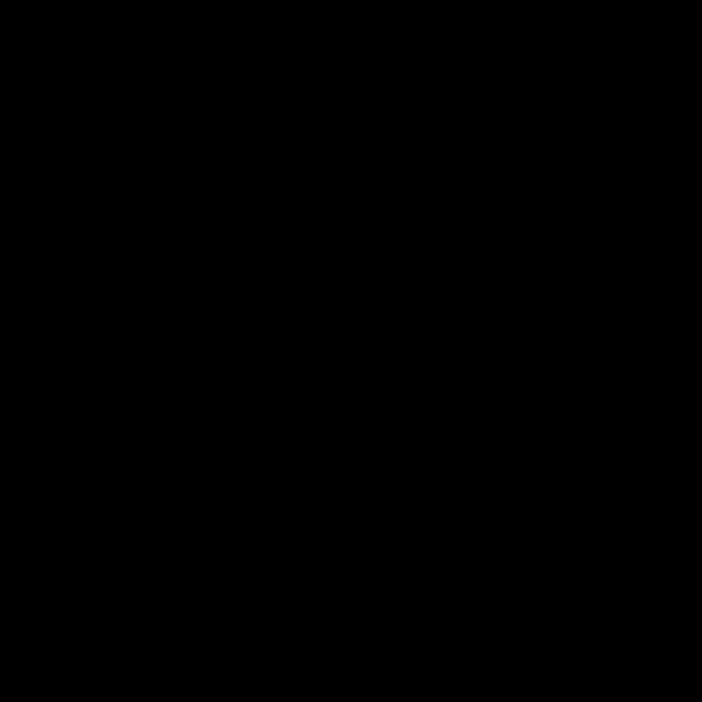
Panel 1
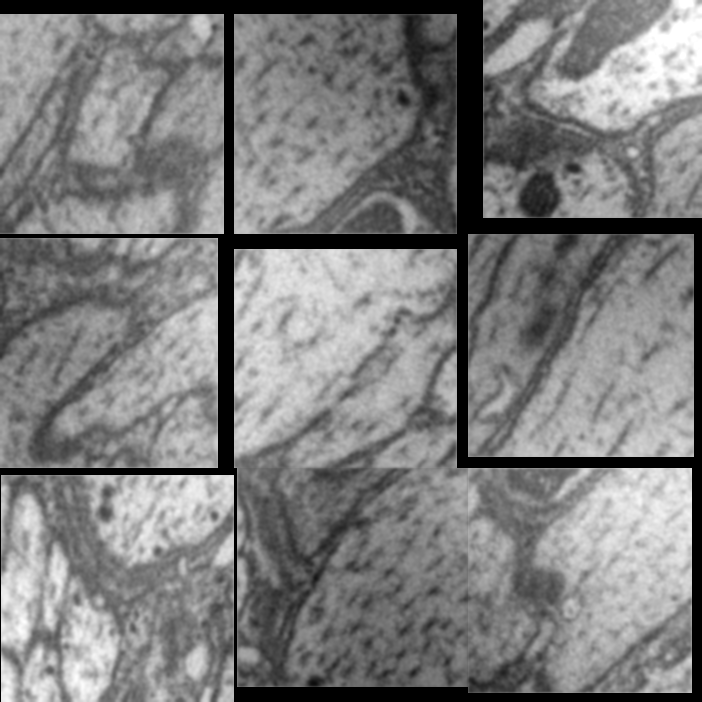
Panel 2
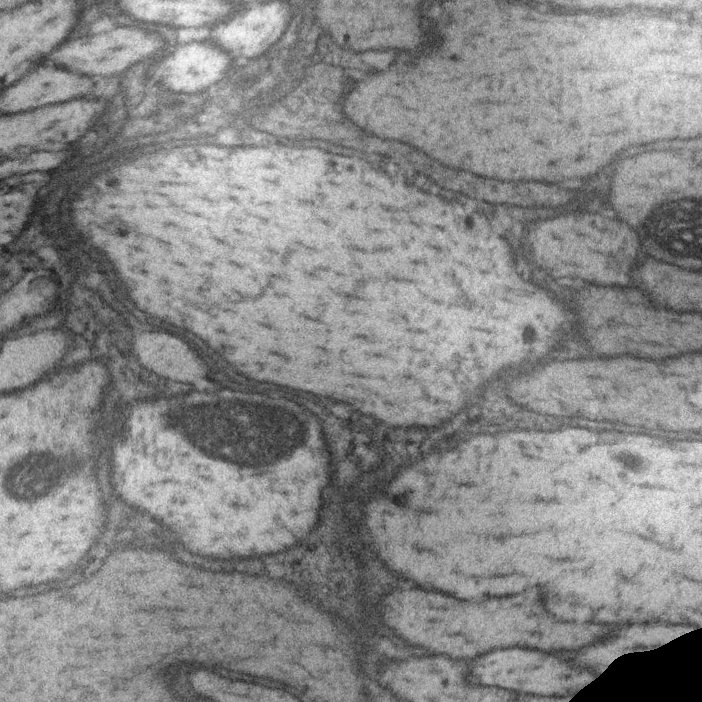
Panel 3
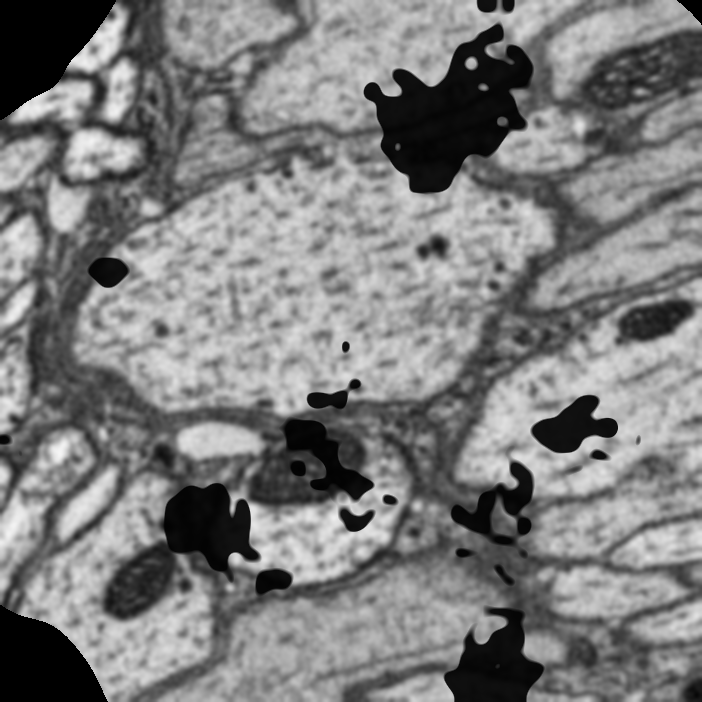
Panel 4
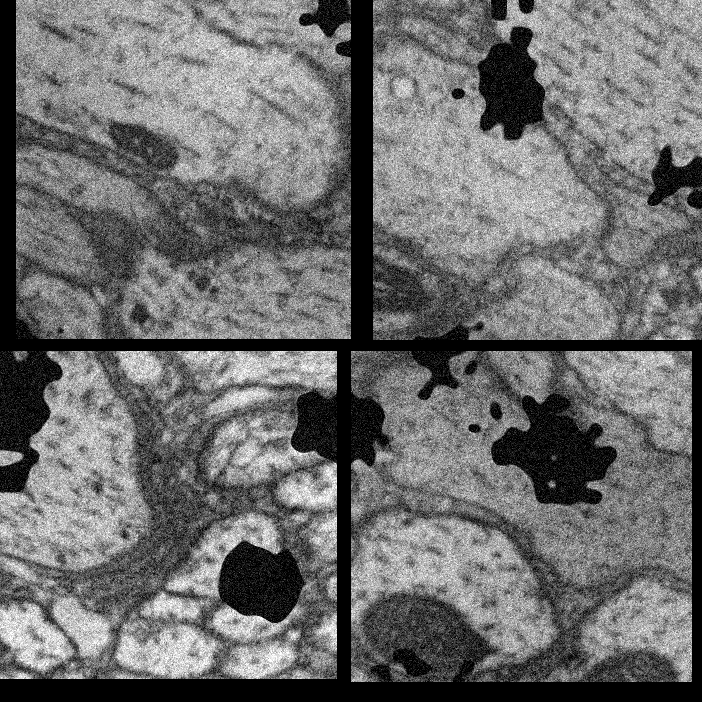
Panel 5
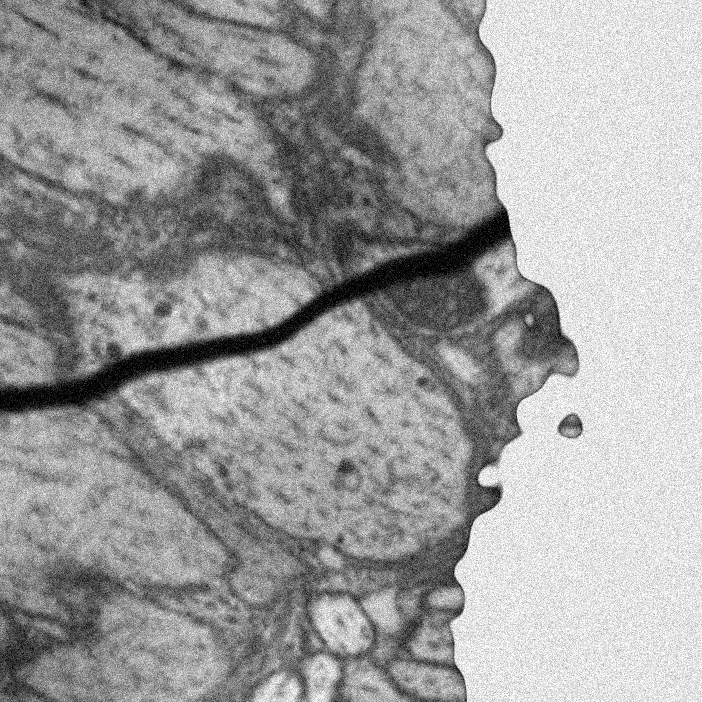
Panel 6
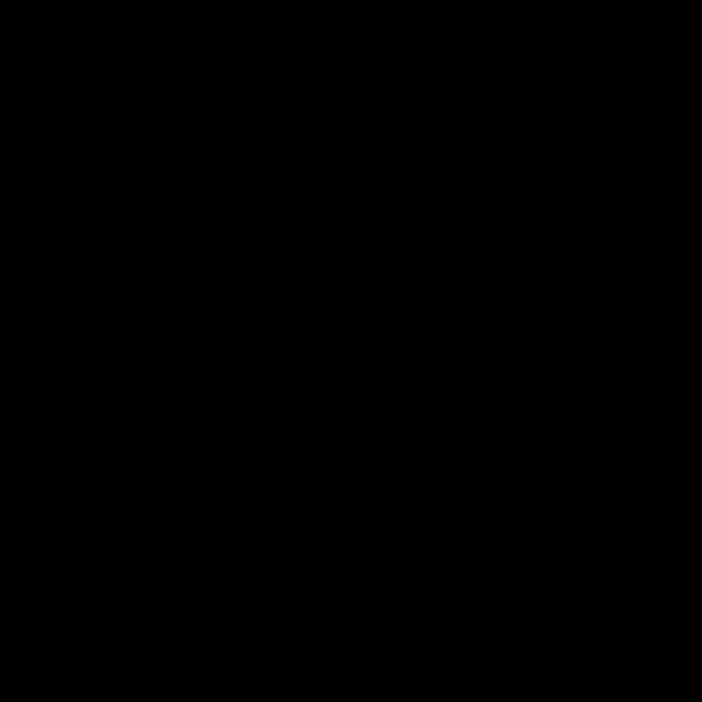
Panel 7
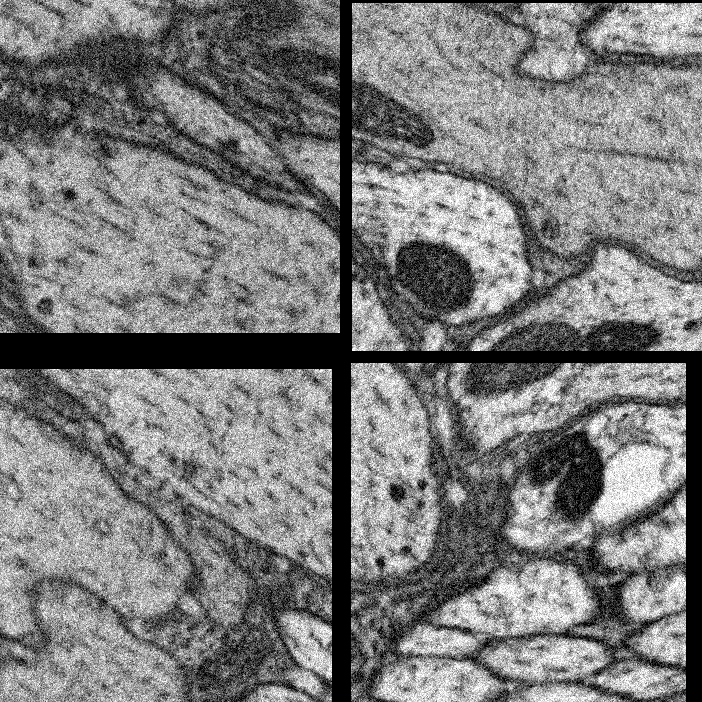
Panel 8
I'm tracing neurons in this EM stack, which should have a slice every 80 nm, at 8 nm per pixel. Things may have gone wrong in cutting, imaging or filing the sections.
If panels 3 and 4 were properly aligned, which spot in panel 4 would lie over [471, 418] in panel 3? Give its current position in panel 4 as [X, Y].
[472, 360]

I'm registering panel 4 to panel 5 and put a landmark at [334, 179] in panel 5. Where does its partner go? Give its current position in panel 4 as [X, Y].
[498, 435]

